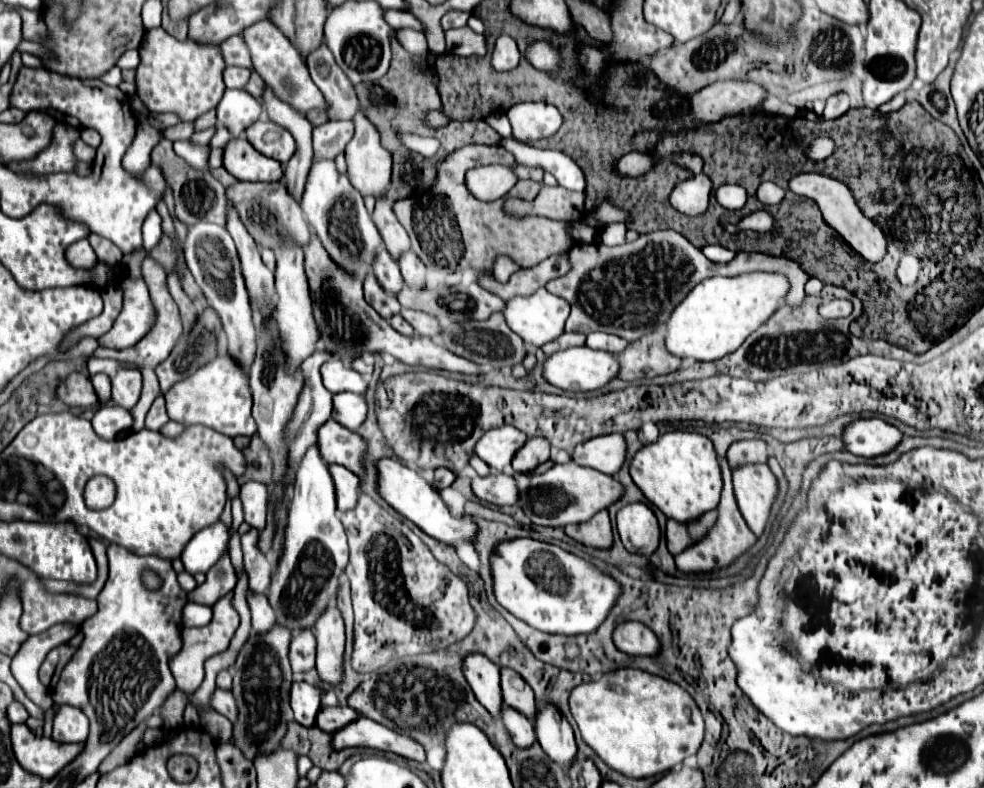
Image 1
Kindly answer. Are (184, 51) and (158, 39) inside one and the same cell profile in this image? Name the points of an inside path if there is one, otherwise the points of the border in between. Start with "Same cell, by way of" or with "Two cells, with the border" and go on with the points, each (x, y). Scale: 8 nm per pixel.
Same cell, by way of (167, 52)

